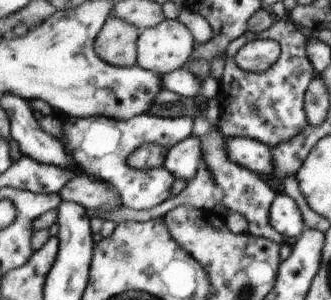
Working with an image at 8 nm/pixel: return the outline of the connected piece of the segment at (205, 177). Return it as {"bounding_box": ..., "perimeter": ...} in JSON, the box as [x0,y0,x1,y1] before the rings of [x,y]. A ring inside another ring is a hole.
{"bounding_box":[167,158,215,211],"perimeter":[[[201,158],[201,166],[198,168],[195,178],[178,194],[170,196],[167,200],[174,202],[174,207],[178,205],[190,205],[193,208],[202,211],[212,211],[215,206],[214,187],[211,175],[208,170],[203,166]]]}

